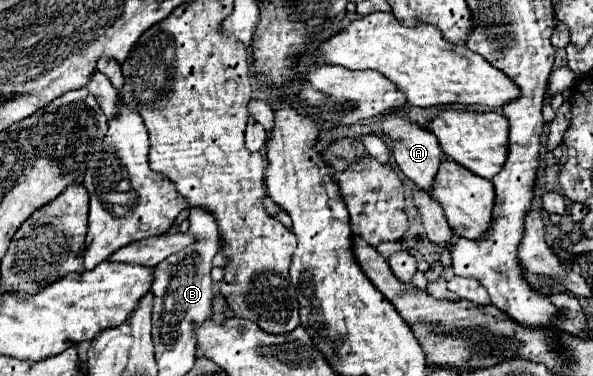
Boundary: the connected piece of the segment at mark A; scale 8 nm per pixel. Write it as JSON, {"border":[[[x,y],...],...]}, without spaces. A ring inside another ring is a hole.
{"border":[[[387,115],[381,123],[381,129],[383,129],[383,133],[387,133],[393,139],[393,155],[395,155],[395,161],[397,161],[399,169],[405,173],[405,177],[409,177],[419,189],[429,191],[435,183],[439,165],[445,157],[443,151],[441,151],[439,139],[431,131],[427,131],[423,127],[417,127],[417,123],[401,119],[397,115]]]}

